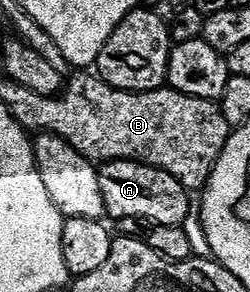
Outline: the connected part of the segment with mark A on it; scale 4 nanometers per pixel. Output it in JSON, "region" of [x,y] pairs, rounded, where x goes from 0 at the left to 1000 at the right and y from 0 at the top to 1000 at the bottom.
{"region":[[[444,548],[408,558],[396,575],[396,651],[412,651],[412,692],[432,750],[452,753],[612,753],[624,774],[728,777],[740,750],[764,736],[756,712],[760,661],[684,596],[568,562],[560,548]]]}

